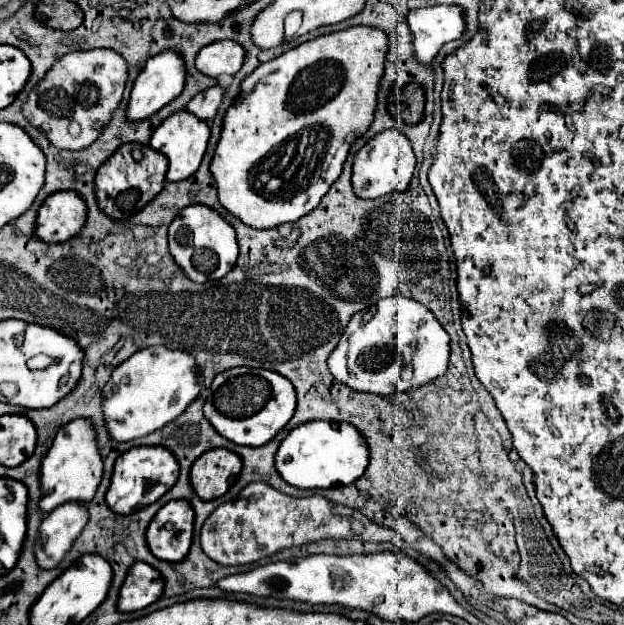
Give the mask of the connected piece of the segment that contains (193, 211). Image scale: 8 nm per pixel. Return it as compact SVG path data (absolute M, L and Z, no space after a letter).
M189 205L169 225L169 251L185 275L197 283L227 275L239 255L235 229L207 205Z

